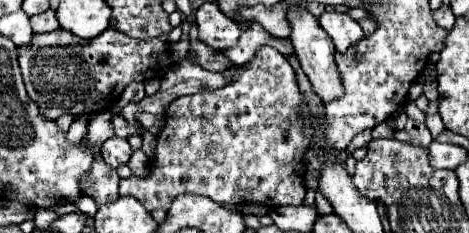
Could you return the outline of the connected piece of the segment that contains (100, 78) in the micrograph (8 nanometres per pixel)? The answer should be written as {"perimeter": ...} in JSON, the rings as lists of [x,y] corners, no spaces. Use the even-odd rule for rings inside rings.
{"perimeter":[[[59,28],[49,34],[35,34],[33,40],[17,52],[27,94],[49,120],[57,120],[65,114],[97,114],[111,110],[129,82],[163,78],[173,66],[169,36],[131,40],[115,30],[107,30],[83,42],[75,34]]]}

